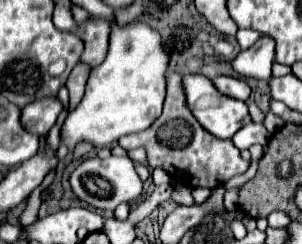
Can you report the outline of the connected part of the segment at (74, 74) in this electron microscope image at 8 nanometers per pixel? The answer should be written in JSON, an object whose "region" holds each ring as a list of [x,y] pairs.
{"region":[[[79,61],[69,75],[65,84],[69,91],[69,113],[81,101],[90,72],[91,68]]]}

